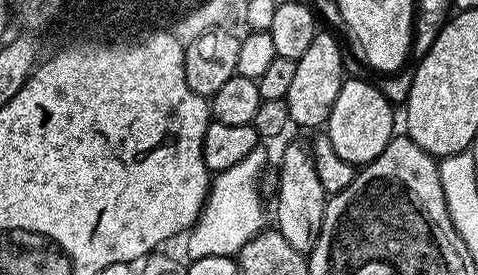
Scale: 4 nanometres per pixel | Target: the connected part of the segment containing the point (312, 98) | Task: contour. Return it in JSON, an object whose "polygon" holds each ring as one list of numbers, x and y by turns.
{"polygon":[[319,30,315,38,311,38,311,46,298,58,295,66,293,84,285,95,290,121,301,128,317,128,328,125,331,106,335,106,335,98,339,98,341,85,347,79,345,60,341,57,341,44,329,30]]}

